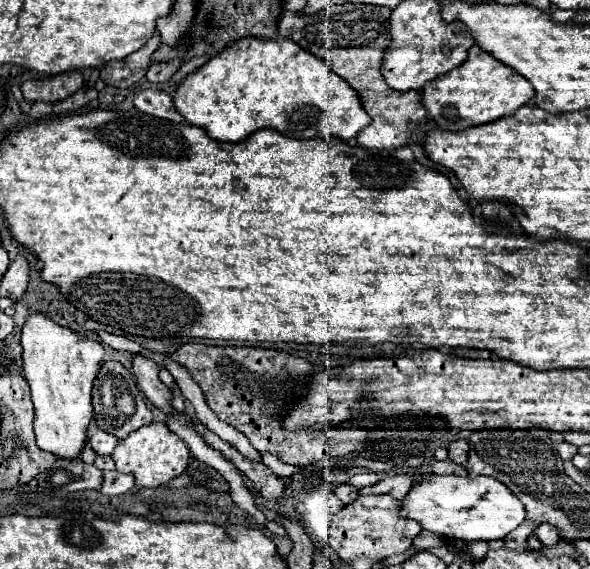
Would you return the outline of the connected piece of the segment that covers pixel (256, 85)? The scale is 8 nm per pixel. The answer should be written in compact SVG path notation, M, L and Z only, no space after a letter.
M236 39L222 53L208 59L202 67L190 73L178 85L172 99L176 111L186 119L186 123L202 127L212 139L226 143L242 141L258 129L276 129L278 133L292 139L336 137L348 141L356 137L366 125L370 125L370 117L360 105L358 93L344 79L340 79L324 59L304 51L292 39Z

